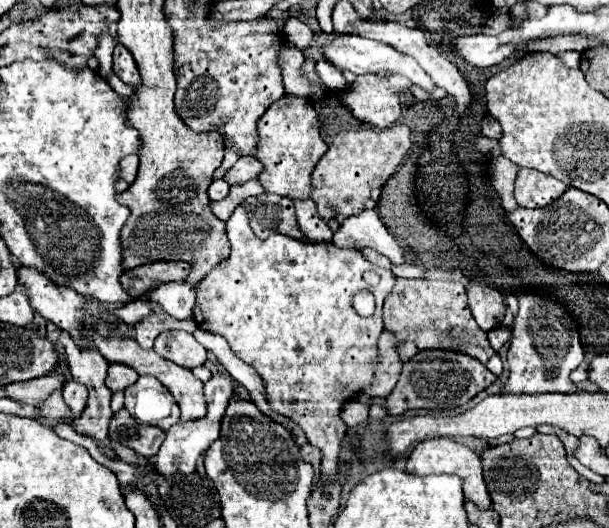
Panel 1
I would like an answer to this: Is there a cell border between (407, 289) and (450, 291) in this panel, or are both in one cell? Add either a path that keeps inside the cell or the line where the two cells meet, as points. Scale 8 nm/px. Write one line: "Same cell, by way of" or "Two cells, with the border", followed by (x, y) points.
Same cell, by way of (422, 288), (444, 297)

